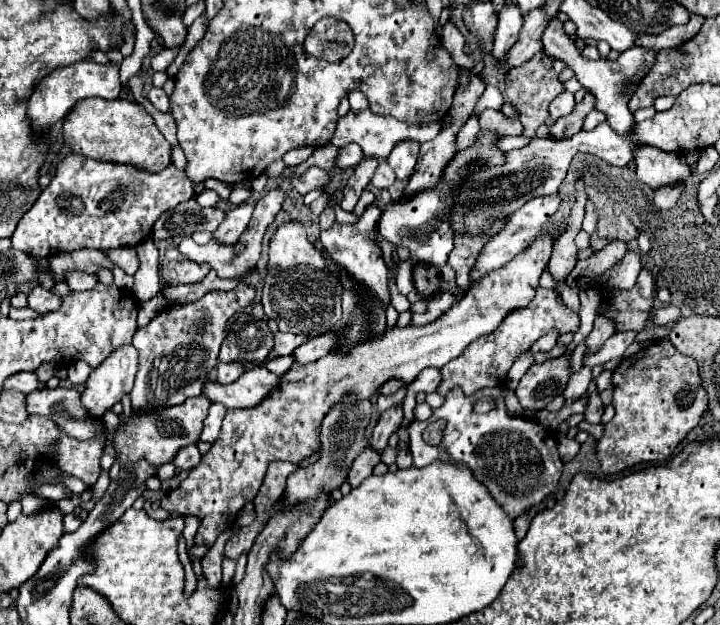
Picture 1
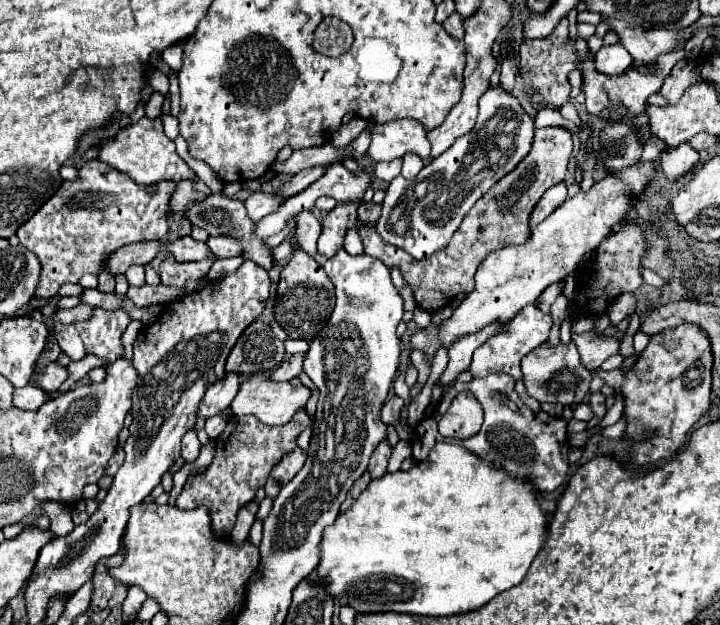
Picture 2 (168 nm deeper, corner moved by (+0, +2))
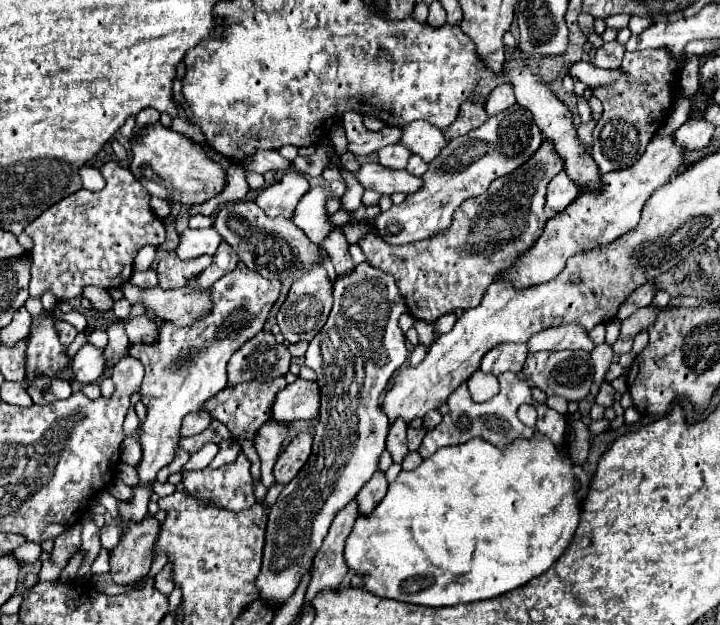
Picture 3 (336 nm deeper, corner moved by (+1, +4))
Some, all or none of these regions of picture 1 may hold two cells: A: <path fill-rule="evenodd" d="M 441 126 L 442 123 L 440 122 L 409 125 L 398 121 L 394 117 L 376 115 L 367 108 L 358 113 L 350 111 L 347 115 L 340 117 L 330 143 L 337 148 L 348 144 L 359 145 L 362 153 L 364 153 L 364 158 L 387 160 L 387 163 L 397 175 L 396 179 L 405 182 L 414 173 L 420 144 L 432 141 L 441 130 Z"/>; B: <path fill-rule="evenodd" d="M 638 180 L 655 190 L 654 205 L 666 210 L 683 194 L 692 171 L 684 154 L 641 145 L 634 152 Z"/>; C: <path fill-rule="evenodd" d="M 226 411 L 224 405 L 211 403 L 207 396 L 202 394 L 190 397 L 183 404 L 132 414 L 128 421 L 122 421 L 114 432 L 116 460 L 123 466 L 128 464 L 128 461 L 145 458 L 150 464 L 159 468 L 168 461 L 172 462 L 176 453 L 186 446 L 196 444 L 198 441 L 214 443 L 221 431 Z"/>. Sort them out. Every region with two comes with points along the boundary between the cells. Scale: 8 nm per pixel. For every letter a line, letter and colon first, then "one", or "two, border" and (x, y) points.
A: two, border (419, 144), (414, 140), (401, 140), (390, 151), (386, 157), (387, 159)
B: two, border (685, 182), (678, 181), (672, 184), (665, 184), (655, 190)
C: two, border (212, 403), (206, 411), (206, 416), (202, 422), (202, 430), (198, 438), (200, 440)

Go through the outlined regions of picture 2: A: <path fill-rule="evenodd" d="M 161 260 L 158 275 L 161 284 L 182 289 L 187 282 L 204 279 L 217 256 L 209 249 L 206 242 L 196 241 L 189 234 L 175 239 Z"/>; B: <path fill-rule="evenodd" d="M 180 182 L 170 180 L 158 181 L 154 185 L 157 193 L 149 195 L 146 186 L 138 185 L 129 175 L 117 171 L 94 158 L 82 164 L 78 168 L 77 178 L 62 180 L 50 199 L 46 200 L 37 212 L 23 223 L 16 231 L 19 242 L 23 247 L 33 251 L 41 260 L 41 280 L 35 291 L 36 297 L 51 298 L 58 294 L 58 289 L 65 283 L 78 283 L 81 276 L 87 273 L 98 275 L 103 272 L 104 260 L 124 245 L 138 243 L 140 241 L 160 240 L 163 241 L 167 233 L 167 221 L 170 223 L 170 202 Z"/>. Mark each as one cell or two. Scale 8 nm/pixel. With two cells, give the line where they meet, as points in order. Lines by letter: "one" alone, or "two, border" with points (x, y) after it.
A: two, border (167, 253), (169, 252), (179, 262), (203, 259), (208, 259), (211, 262)
B: one

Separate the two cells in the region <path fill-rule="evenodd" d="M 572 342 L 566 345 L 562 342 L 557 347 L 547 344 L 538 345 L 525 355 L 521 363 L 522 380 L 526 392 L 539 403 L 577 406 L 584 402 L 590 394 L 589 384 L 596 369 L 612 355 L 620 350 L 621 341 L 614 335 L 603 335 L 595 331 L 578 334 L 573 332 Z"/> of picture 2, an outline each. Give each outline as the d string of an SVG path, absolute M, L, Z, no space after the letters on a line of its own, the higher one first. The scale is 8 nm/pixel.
M595 331L571 335L572 343L576 345L580 355L582 366L589 371L595 372L612 355L620 350L621 341L614 335L603 335Z
M562 342L557 347L547 344L538 345L525 355L521 363L522 380L526 392L539 403L577 406L584 402L590 394L589 384L594 372L582 366L577 347L572 342L566 345Z

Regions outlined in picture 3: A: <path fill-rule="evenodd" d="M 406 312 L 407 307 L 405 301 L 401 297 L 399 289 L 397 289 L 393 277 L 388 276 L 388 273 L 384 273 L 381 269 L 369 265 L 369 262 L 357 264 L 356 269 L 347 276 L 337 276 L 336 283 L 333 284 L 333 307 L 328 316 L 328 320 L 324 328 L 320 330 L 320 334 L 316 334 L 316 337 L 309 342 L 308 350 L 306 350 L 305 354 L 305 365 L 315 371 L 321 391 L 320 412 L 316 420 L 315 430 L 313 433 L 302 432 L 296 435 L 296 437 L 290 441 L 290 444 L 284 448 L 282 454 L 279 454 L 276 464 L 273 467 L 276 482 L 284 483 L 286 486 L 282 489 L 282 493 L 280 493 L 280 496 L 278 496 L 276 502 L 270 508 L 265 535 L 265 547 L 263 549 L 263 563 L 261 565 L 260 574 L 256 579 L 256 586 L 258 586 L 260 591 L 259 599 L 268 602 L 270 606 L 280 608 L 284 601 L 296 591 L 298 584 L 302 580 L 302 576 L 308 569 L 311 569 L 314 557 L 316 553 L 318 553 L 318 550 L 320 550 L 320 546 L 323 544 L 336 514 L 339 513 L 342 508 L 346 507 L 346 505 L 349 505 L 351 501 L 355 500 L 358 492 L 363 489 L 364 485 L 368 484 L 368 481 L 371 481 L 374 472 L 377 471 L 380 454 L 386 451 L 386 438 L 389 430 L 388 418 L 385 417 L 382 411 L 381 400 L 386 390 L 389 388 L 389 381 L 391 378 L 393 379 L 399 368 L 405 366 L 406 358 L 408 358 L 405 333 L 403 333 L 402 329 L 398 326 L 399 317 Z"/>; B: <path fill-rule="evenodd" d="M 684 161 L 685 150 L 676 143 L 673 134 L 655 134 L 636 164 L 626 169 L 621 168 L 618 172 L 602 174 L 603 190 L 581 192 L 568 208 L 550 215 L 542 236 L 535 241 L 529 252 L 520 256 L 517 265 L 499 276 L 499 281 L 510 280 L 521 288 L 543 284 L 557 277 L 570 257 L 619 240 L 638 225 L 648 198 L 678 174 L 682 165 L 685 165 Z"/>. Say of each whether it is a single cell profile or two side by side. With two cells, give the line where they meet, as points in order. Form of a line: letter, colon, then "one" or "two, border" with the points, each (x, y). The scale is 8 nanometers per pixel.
A: two, border (313, 433), (310, 455), (303, 466), (285, 484)
B: one

